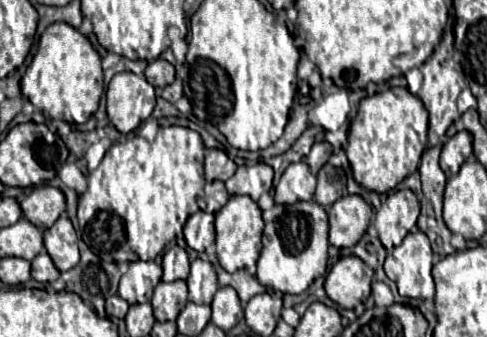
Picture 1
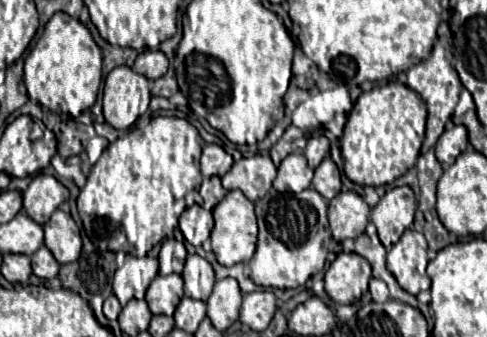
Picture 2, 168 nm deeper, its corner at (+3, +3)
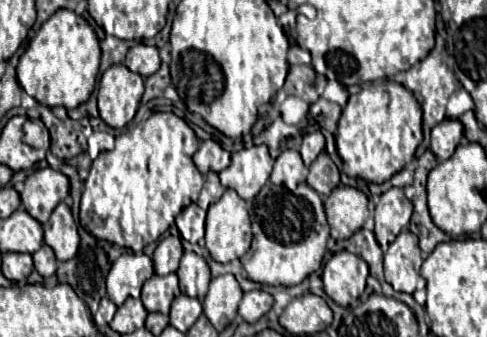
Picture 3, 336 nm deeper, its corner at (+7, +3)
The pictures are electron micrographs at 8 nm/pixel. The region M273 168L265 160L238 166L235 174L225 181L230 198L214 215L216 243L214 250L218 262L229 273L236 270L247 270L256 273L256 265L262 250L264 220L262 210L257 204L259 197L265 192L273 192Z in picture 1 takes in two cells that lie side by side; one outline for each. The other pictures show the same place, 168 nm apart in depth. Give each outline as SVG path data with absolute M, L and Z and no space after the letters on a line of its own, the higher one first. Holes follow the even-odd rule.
M265 160L238 166L235 174L225 181L229 195L249 196L253 201L265 192L273 192L273 168Z
M230 195L227 204L215 213L214 225L216 231L214 250L219 264L229 273L244 269L255 274L257 261L261 255L264 229L262 210L257 201L253 201L249 196Z

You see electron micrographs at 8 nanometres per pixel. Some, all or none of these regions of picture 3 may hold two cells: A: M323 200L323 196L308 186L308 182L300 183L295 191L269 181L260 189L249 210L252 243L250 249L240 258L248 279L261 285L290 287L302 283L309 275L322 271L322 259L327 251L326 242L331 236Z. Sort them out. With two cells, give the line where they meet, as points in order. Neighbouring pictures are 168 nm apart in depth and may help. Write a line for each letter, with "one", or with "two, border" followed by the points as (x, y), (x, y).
A: one

